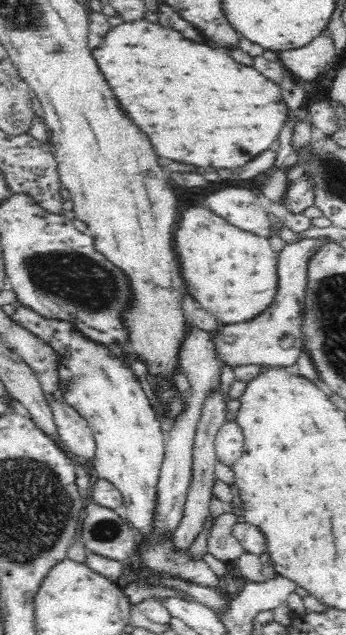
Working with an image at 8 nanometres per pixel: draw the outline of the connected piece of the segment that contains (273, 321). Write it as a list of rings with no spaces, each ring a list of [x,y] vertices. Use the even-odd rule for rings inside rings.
[[[328,236],[303,238],[296,243],[288,243],[277,253],[278,290],[275,303],[251,321],[226,324],[214,333],[214,351],[220,364],[233,370],[250,365],[283,369],[298,361],[303,347],[302,321],[305,317],[307,263],[330,241]]]

